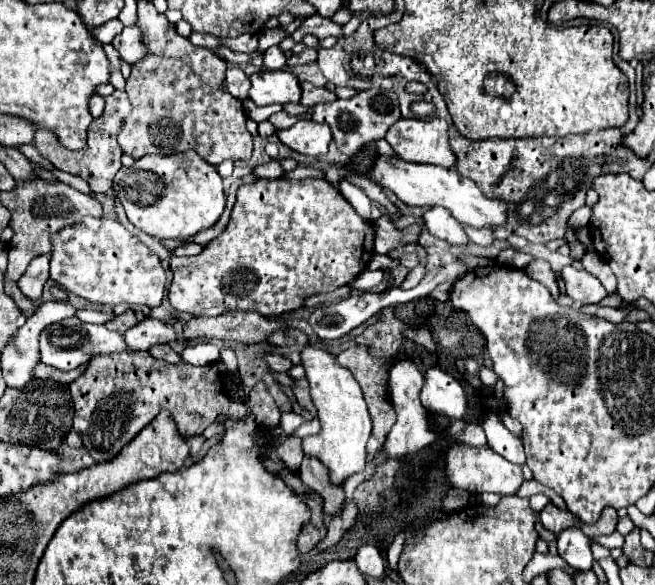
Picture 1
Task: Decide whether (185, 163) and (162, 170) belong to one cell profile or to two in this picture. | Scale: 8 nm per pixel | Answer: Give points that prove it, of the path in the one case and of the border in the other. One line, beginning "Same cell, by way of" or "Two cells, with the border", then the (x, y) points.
Same cell, by way of (172, 166)

